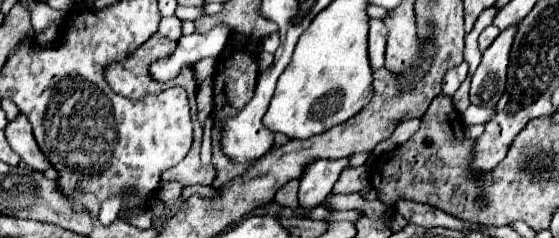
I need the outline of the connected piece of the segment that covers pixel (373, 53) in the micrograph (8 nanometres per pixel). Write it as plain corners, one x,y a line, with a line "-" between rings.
371,19
371,29
369,29
369,59
373,69
383,67
383,57
385,57
385,41
387,41
387,29
381,19

